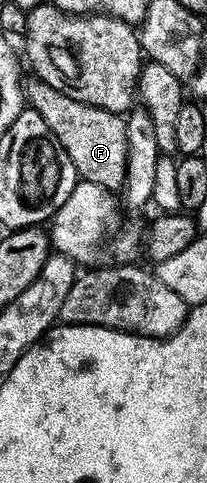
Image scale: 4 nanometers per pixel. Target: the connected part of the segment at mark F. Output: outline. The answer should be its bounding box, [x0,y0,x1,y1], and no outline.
[26,81,128,193]

